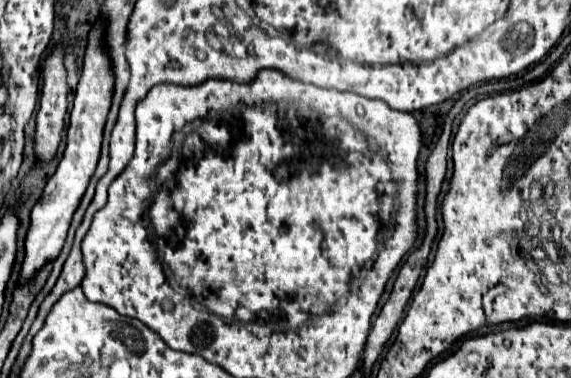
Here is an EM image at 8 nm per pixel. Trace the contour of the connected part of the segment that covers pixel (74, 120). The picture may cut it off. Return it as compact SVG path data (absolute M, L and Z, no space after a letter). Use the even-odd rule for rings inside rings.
M97 23L89 33L89 47L85 53L83 75L77 85L77 93L73 101L65 155L55 175L47 181L39 203L35 203L31 211L31 225L25 237L25 257L21 261L17 285L33 283L37 273L47 263L57 259L65 243L65 235L67 235L73 211L77 209L77 203L81 201L81 195L85 193L85 187L97 167L97 155L101 151L101 129L105 125L105 111L109 109L109 99L113 95L113 71L109 67L109 57L105 53L105 45L101 39L103 39L103 27L101 23Z

